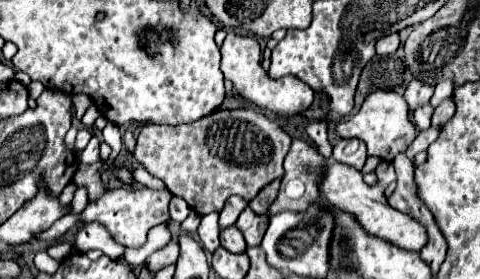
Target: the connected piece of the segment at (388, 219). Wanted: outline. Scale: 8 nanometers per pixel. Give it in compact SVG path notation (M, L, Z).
M330 160L328 166L324 168L324 176L322 180L318 182L318 190L320 194L338 210L342 212L348 212L352 214L358 224L372 236L376 238L382 238L398 248L404 248L404 250L416 250L420 252L424 248L424 244L428 242L428 236L424 232L424 226L420 226L416 220L412 220L410 216L404 216L402 212L396 212L384 198L384 188L396 180L396 174L394 174L394 168L390 162L380 162L378 168L376 168L376 176L378 176L378 184L376 186L368 186L364 180L362 180L362 174L352 168L352 166L344 166L336 160Z

